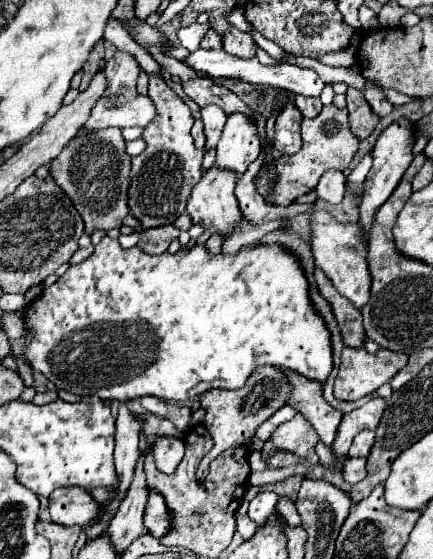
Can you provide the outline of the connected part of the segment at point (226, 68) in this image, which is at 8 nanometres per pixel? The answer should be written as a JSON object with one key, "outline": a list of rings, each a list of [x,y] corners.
{"outline":[[[198,49],[198,51],[190,53],[186,59],[182,59],[182,63],[186,63],[196,73],[212,77],[212,79],[226,77],[226,79],[238,79],[238,81],[244,81],[244,83],[252,83],[252,85],[270,85],[270,87],[276,87],[276,89],[286,89],[286,91],[290,91],[294,95],[304,95],[304,97],[318,97],[320,91],[326,85],[318,77],[318,73],[312,71],[312,69],[304,69],[304,67],[290,65],[290,63],[262,65],[262,63],[258,63],[256,57],[252,57],[252,59],[240,59],[240,57],[228,55],[224,49],[218,49],[218,51]]]}

